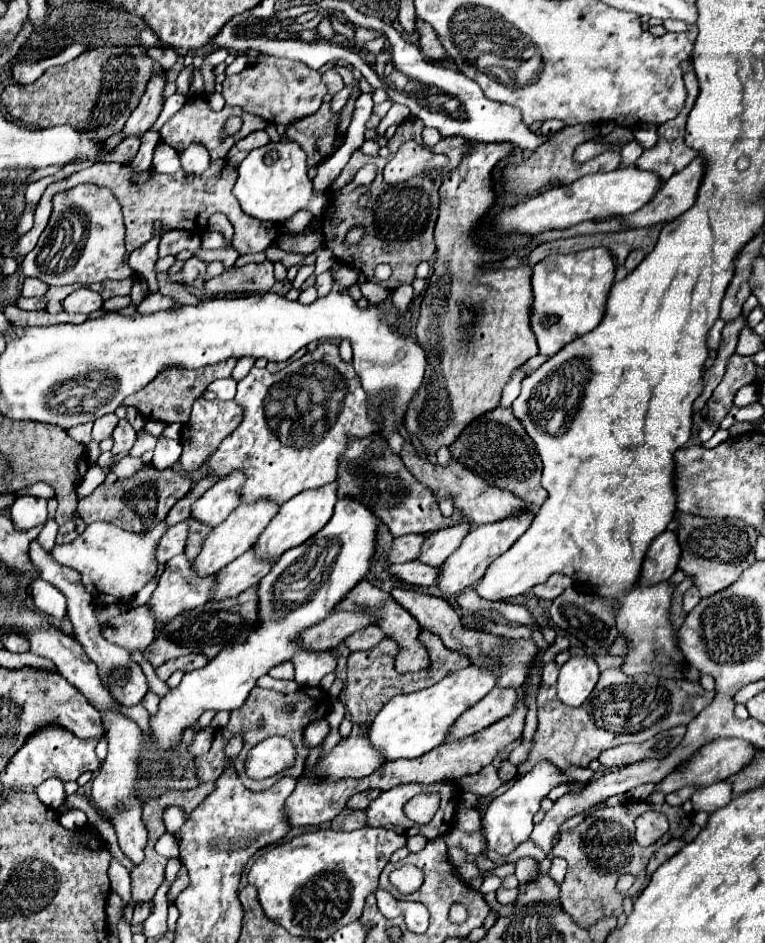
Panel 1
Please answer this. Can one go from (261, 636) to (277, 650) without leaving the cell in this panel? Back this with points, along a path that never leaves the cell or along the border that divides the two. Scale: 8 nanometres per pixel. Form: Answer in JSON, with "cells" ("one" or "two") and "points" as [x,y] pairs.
{"cells":"one","points":[[271,641]]}

